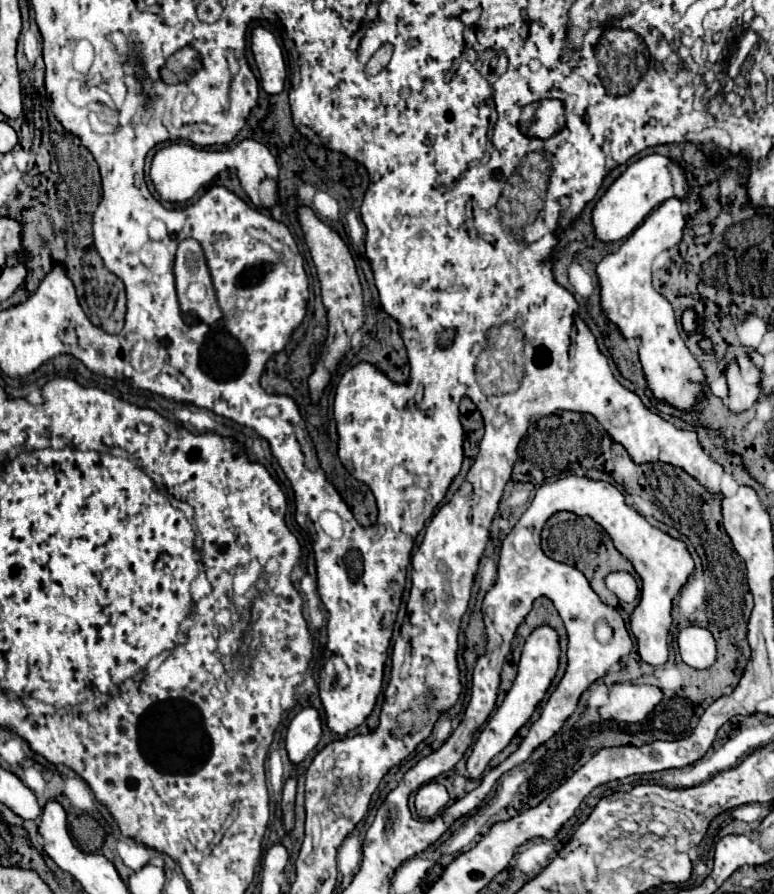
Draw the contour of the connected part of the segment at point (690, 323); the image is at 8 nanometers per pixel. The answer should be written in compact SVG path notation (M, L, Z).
M687 309L685 313L683 313L683 327L687 329L687 331L697 331L699 329L699 317L697 317L697 313L695 311L691 311L691 309Z

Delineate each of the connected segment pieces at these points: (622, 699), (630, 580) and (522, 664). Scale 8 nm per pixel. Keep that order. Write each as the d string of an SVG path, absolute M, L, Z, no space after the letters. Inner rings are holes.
M632 683L621 687L618 691L617 685L611 687L607 703L599 707L601 719L615 723L641 723L663 699L661 689L653 685L641 688L641 693L632 693Z
M613 571L613 573L607 575L605 581L607 581L607 589L611 593L615 593L625 603L633 603L637 599L637 595L639 595L637 581L627 571Z
M541 625L541 627L537 627L527 637L527 641L523 645L523 653L521 653L521 661L519 661L519 671L517 671L517 677L513 681L513 687L507 693L503 705L495 711L495 715L483 727L479 739L473 745L473 753L467 759L469 779L479 779L483 775L483 771L487 769L489 761L497 753L501 753L511 743L515 733L531 719L531 715L535 713L537 705L543 701L543 697L547 695L547 689L551 687L551 683L555 679L555 673L557 673L557 667L559 667L559 655L561 655L559 635L557 635L557 631L553 627Z

